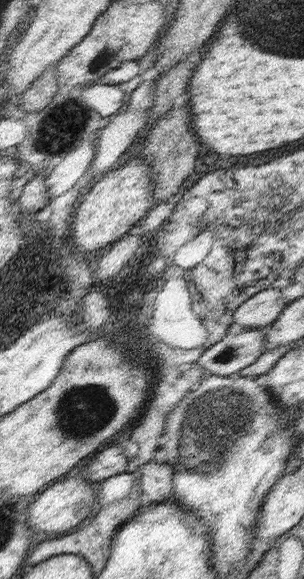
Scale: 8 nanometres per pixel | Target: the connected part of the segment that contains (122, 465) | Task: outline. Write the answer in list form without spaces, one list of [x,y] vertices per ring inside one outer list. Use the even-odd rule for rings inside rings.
[[[118,444],[102,450],[83,473],[86,480],[100,484],[108,478],[125,472],[130,468],[130,459],[124,449]]]

